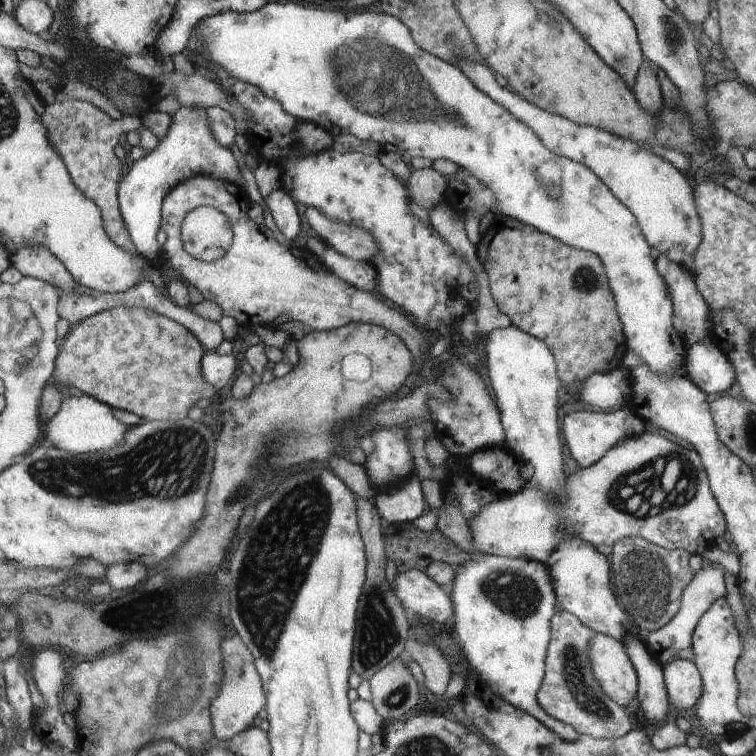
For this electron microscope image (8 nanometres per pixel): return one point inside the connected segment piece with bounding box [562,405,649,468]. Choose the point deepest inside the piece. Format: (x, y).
(589, 435)

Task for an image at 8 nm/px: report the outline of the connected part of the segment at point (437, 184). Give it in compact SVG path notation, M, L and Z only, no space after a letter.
M434 168L413 170L405 183L410 202L425 208L428 212L446 200L447 177Z

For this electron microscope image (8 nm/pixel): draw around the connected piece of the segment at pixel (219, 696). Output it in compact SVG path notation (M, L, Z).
M234 635L230 639L224 637L220 642L220 652L224 676L220 690L216 692L216 698L210 704L209 712L215 741L225 744L232 737L250 728L258 713L266 706L266 694L256 671L254 658L240 636Z

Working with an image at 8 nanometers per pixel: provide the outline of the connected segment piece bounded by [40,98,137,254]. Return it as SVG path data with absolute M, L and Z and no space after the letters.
M74 98L55 100L52 104L46 103L40 111L40 120L46 128L53 149L64 162L72 182L99 209L100 221L108 238L118 248L124 248L128 254L137 254L127 225L120 215L117 198L122 166L121 160L114 154L114 148L124 133L122 123L112 120L100 108Z

